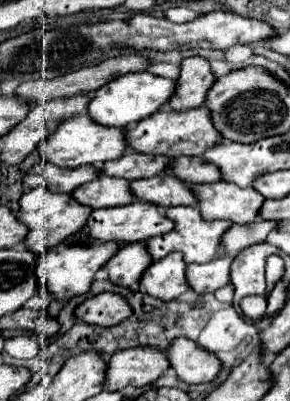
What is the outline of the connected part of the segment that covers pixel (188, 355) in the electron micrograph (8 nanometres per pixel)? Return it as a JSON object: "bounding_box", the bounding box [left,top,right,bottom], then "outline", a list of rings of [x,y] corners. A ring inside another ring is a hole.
{"bounding_box":[166,337,222,383],"outline":[[[186,337],[174,339],[166,349],[166,357],[184,383],[210,383],[222,367],[214,353],[198,347],[196,341]]]}

